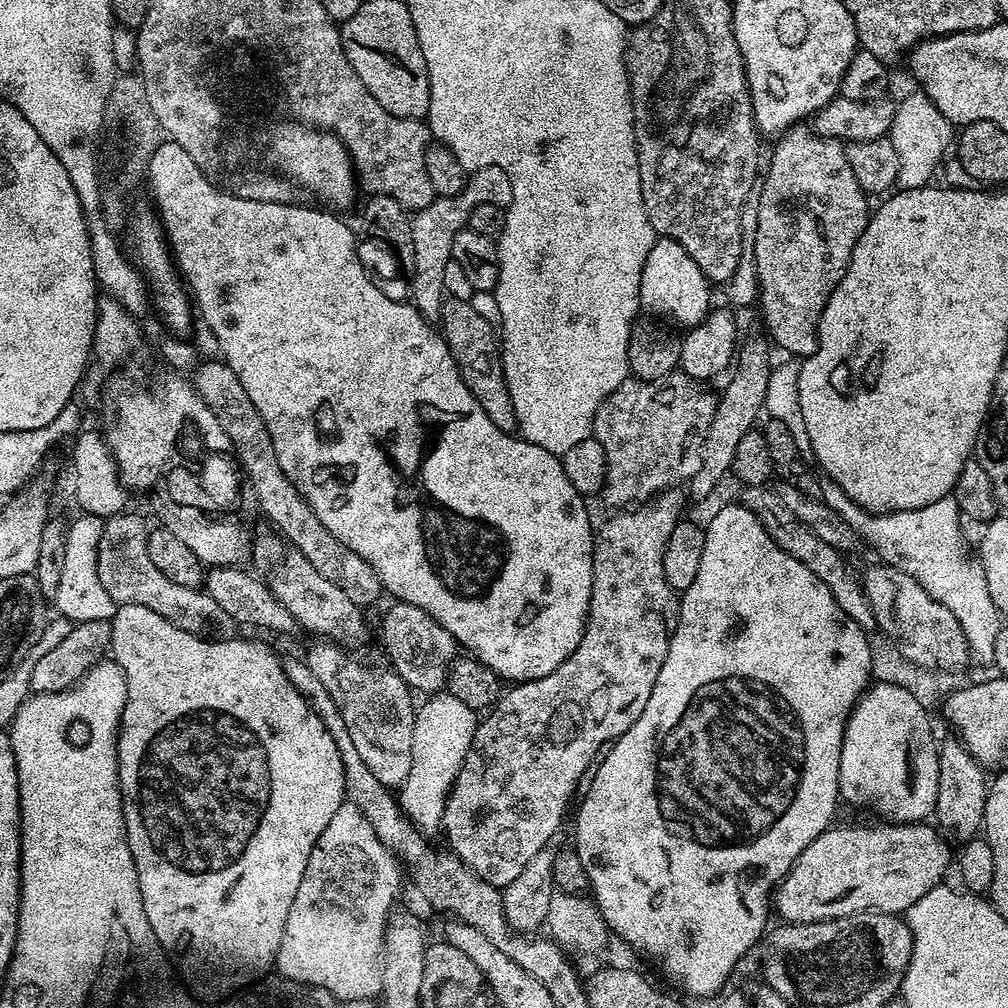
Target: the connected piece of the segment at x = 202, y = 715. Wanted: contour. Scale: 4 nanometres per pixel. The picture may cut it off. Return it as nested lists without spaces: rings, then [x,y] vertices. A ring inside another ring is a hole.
[[[142,604],[119,605],[111,621],[113,636],[110,652],[124,669],[128,682],[128,698],[120,720],[116,752],[120,766],[120,791],[124,797],[124,825],[138,874],[138,886],[146,906],[146,918],[150,918],[150,926],[161,949],[174,964],[176,962],[178,972],[180,967],[181,977],[184,975],[198,991],[208,996],[228,998],[255,985],[259,976],[267,977],[267,972],[273,971],[276,955],[282,946],[282,934],[286,930],[286,918],[290,918],[290,906],[294,906],[298,886],[302,886],[302,874],[306,874],[306,862],[310,862],[310,854],[322,830],[326,830],[330,818],[338,814],[338,806],[346,803],[342,758],[323,718],[288,677],[285,665],[280,665],[270,645],[260,640],[197,636],[180,628],[155,608]]]

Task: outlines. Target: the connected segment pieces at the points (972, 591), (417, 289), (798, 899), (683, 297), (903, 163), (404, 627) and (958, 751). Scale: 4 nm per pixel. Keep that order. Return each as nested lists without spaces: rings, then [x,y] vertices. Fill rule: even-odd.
[[[821,475],[820,476],[820,494],[819,499],[824,501],[826,506],[830,506],[830,510],[834,510],[836,514],[848,526],[854,529],[854,531],[860,533],[860,539],[863,541],[865,545],[869,544],[870,547],[873,548],[874,551],[877,552],[879,559],[883,561],[885,564],[891,564],[895,566],[898,570],[902,570],[906,574],[910,574],[910,578],[934,578],[934,580],[938,580],[938,578],[946,578],[946,586],[942,584],[942,582],[930,582],[930,584],[926,584],[926,586],[922,586],[922,590],[926,590],[926,594],[930,594],[930,598],[934,598],[938,602],[942,602],[942,606],[946,606],[946,610],[950,610],[950,614],[954,614],[954,618],[958,618],[958,622],[962,626],[962,630],[965,631],[970,626],[970,632],[964,632],[965,634],[972,634],[972,604],[974,604],[974,636],[976,634],[986,634],[986,636],[998,636],[1002,627],[1002,615],[999,609],[996,608],[994,602],[991,600],[990,590],[987,589],[986,582],[986,574],[983,573],[983,566],[980,565],[979,559],[975,555],[972,556],[968,553],[968,544],[964,541],[964,532],[960,529],[960,523],[962,523],[962,517],[960,514],[960,507],[956,505],[956,497],[955,495],[949,494],[943,496],[942,498],[938,498],[938,502],[930,502],[930,506],[922,506],[918,510],[906,510],[905,512],[885,512],[883,514],[879,512],[867,512],[862,506],[858,506],[858,502],[854,502],[850,497],[846,494],[846,490],[842,490],[842,486],[838,486],[838,482],[834,482],[830,477]],[[954,594],[954,598],[956,598],[956,594],[958,594],[958,600],[960,600],[960,606],[958,608],[954,608],[956,604],[952,604],[952,600],[950,600],[950,596]]]
[[[482,166],[469,175],[464,189],[453,196],[436,196],[426,207],[415,209],[412,216],[412,233],[414,234],[414,266],[412,267],[411,303],[417,310],[433,322],[439,321],[440,310],[444,307],[446,293],[443,275],[446,262],[452,258],[454,238],[463,228],[468,227],[470,214],[479,204],[497,204],[507,209],[514,198],[514,186],[510,186],[510,174],[502,166]]]
[[[880,822],[880,825],[878,825],[877,828],[839,828],[839,826],[833,826],[824,831],[824,833],[818,838],[814,838],[814,842],[810,842],[810,846],[806,846],[806,850],[804,850],[796,860],[792,869],[784,875],[784,879],[780,881],[774,893],[775,911],[776,908],[780,911],[781,921],[794,924],[809,924],[810,922],[818,922],[819,920],[840,920],[844,916],[853,916],[859,912],[874,911],[891,912],[893,914],[907,913],[908,908],[914,906],[914,902],[918,902],[918,898],[922,898],[922,894],[926,894],[943,881],[940,879],[943,878],[944,871],[948,868],[947,843],[949,844],[949,841],[928,822],[921,822],[919,824],[893,824],[891,822]]]
[[[661,236],[654,242],[650,254],[646,254],[646,262],[642,266],[640,307],[653,318],[671,322],[673,325],[681,324],[681,329],[687,330],[695,324],[701,324],[713,307],[712,292],[708,287],[710,281],[698,266],[698,262],[690,258],[690,254],[677,240]]]
[[[913,90],[896,104],[890,139],[894,150],[898,150],[897,185],[901,189],[922,188],[933,183],[932,175],[935,172],[937,175],[946,156],[944,151],[953,147],[954,125],[945,118],[942,110],[938,110],[938,106],[934,106],[934,102],[930,102],[925,92]]]
[[[392,602],[384,616],[384,652],[388,655],[387,663],[408,683],[409,688],[417,693],[436,694],[448,683],[452,662],[458,655],[458,645],[450,630],[443,628],[426,610],[414,604]]]
[[[951,739],[939,745],[938,798],[934,820],[953,841],[963,842],[973,839],[979,833],[976,831],[985,827],[990,780],[984,777],[987,776],[986,769],[969,754],[959,739]]]

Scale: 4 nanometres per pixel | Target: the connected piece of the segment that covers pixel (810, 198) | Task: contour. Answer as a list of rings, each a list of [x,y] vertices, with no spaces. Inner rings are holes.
[[[793,126],[775,141],[776,149],[772,152],[772,161],[768,164],[768,173],[765,176],[763,173],[762,183],[758,188],[760,201],[756,204],[756,241],[750,244],[750,252],[752,248],[752,255],[750,256],[754,261],[758,282],[760,283],[758,309],[760,308],[761,314],[764,315],[764,324],[768,327],[769,332],[767,332],[767,335],[773,345],[785,347],[794,358],[810,357],[814,354],[816,347],[820,345],[822,310],[826,306],[830,294],[834,294],[838,282],[842,282],[842,278],[850,266],[854,246],[862,238],[862,230],[866,230],[870,215],[870,207],[868,208],[869,197],[862,190],[862,186],[858,186],[858,178],[854,178],[854,170],[850,170],[850,162],[844,153],[845,145],[839,140],[833,140],[830,136],[821,136],[819,132],[811,127],[808,127],[809,129],[804,127],[808,126]]]

